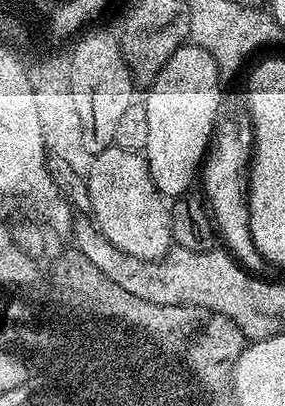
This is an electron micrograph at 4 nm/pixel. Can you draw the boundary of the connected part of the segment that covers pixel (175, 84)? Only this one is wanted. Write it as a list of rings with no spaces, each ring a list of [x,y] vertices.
[[[183,44],[172,52],[157,78],[150,95],[144,98],[148,112],[148,144],[144,157],[158,191],[173,200],[187,193],[199,177],[207,147],[173,146],[173,142],[211,141],[219,121],[218,105],[222,102],[222,86],[218,61],[202,46]]]

